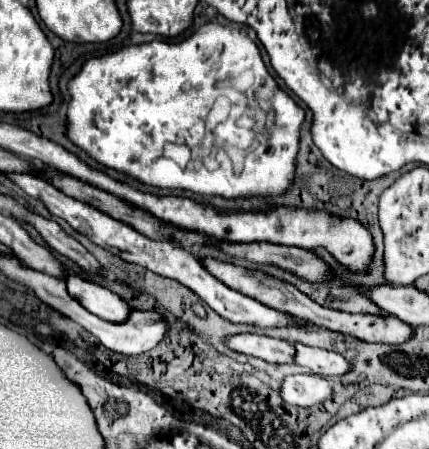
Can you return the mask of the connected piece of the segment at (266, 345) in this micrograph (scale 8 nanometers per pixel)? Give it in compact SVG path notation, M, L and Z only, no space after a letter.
M237 334L227 340L227 344L243 354L263 358L273 364L293 364L295 362L295 346L287 340L275 340L259 334Z

